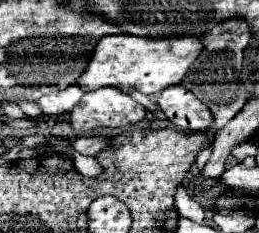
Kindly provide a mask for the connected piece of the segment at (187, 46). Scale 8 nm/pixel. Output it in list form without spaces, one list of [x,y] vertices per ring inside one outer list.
[[[103,36],[97,40],[91,60],[85,72],[79,76],[77,86],[85,92],[91,92],[101,86],[115,86],[121,92],[139,90],[143,94],[155,94],[171,84],[179,84],[185,78],[189,66],[197,60],[201,52],[201,40],[195,36],[181,36],[181,38],[137,38],[137,36]]]

